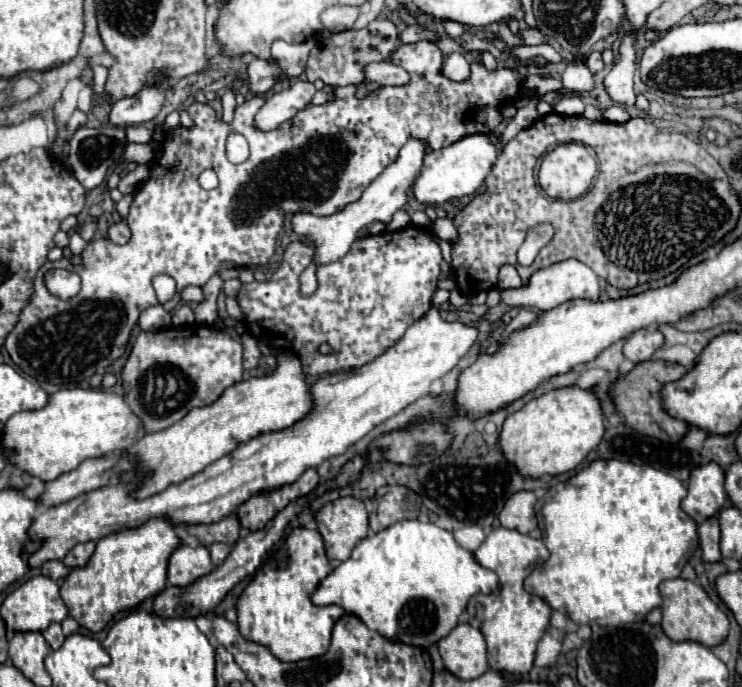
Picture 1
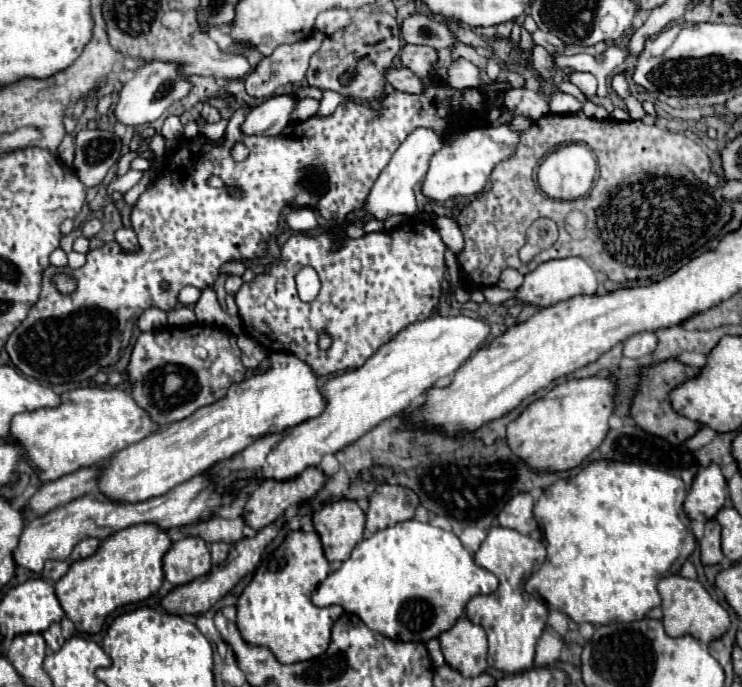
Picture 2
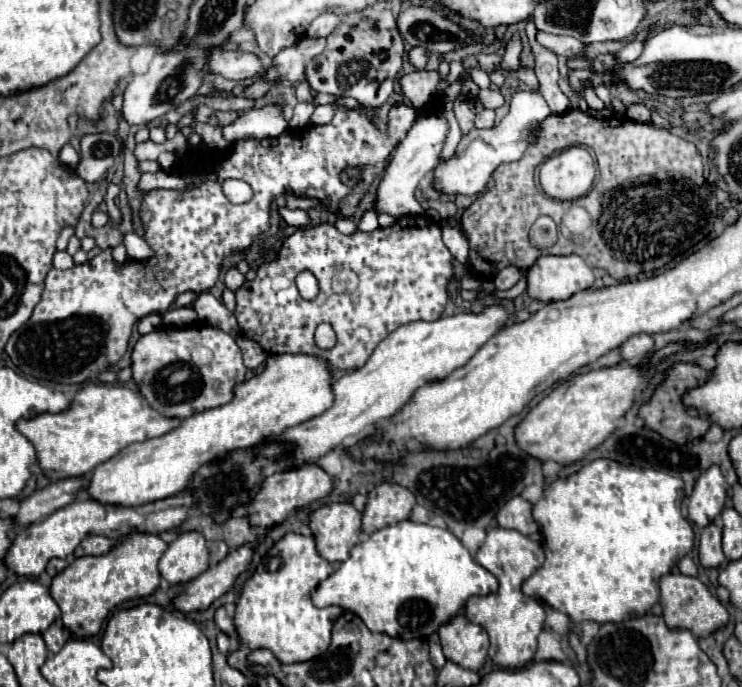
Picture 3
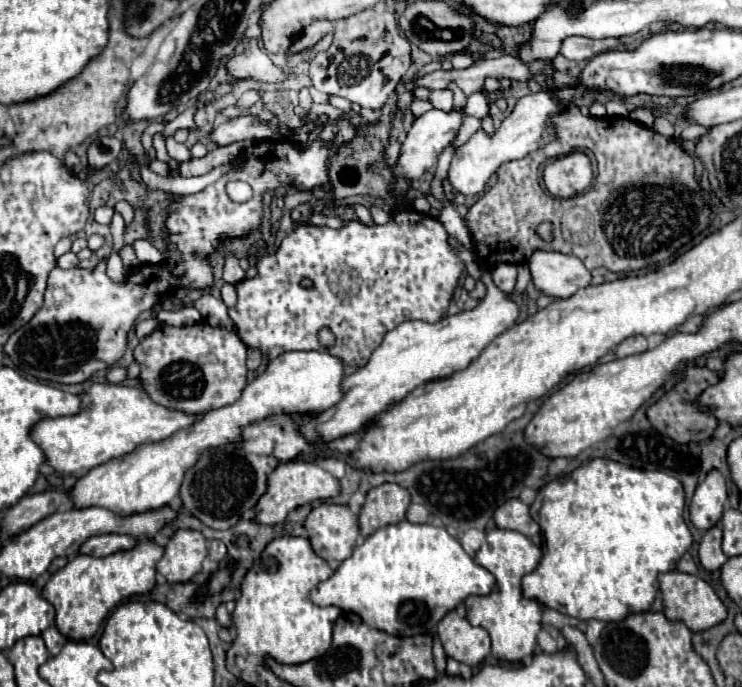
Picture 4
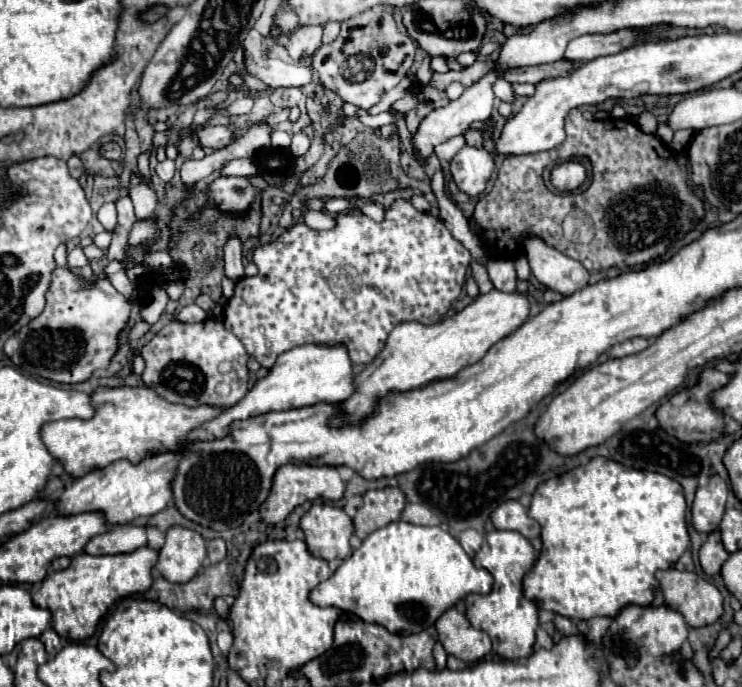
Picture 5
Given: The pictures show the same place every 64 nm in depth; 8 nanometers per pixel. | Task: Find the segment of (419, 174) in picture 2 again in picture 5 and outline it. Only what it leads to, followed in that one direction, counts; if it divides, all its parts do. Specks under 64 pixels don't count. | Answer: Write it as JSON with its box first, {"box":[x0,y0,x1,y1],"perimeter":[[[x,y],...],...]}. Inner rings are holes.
{"box":[412,72,500,160],"perimeter":[[[492,72],[492,74],[486,74],[482,80],[478,80],[472,88],[468,88],[458,100],[450,102],[448,106],[444,108],[438,108],[438,110],[432,110],[426,118],[422,118],[422,122],[418,124],[416,132],[412,134],[412,146],[414,150],[418,152],[418,156],[422,160],[428,160],[428,156],[434,152],[434,148],[458,134],[462,134],[474,120],[488,120],[490,114],[492,114],[492,104],[494,104],[494,92],[492,92],[492,80],[498,80],[500,74],[498,72]]]}

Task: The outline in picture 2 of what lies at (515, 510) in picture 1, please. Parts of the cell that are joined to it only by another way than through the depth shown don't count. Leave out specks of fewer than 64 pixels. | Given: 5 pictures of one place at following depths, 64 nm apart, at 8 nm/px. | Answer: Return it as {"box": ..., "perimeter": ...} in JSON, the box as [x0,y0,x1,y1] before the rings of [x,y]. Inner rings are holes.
{"box":[498,492,538,534],"perimeter":[[[526,492],[516,494],[514,498],[510,498],[506,502],[502,512],[498,514],[500,526],[512,528],[520,534],[530,534],[532,530],[538,528],[538,522],[532,514],[532,506],[534,506],[534,500],[530,494],[526,494]]]}

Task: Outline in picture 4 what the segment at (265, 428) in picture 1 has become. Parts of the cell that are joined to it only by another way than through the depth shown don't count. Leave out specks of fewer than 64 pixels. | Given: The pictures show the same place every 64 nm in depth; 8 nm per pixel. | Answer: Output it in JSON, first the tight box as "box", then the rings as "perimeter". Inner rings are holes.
{"box":[70,352,344,516],"perimeter":[[[284,352],[270,360],[264,374],[256,376],[242,390],[242,396],[224,408],[206,412],[200,420],[194,420],[184,430],[178,430],[166,440],[142,444],[134,452],[108,460],[92,468],[82,476],[70,496],[74,506],[102,506],[116,514],[128,516],[134,512],[146,512],[148,508],[170,505],[175,510],[182,507],[179,498],[184,474],[198,462],[198,456],[210,448],[220,448],[242,440],[242,430],[254,422],[266,420],[276,414],[320,414],[332,408],[342,398],[340,382],[344,378],[344,364],[328,352]]]}

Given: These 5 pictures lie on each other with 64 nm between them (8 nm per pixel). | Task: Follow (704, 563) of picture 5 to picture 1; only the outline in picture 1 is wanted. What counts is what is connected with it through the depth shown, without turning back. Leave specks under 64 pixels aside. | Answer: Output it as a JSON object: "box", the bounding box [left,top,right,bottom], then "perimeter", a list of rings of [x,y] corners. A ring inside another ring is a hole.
{"box":[698,516,722,562],"perimeter":[[[712,516],[704,520],[698,528],[700,534],[700,548],[702,548],[702,560],[704,562],[718,562],[722,560],[720,556],[720,526],[718,518]]]}

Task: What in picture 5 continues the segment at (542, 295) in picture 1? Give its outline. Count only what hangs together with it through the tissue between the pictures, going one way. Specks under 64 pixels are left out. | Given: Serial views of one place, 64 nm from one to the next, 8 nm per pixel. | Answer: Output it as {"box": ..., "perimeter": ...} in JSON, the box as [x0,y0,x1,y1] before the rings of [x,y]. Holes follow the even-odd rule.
{"box":[524,240,590,296],"perimeter":[[[528,240],[524,256],[536,280],[562,296],[570,296],[588,284],[590,274],[578,260],[546,246],[542,240]]]}

